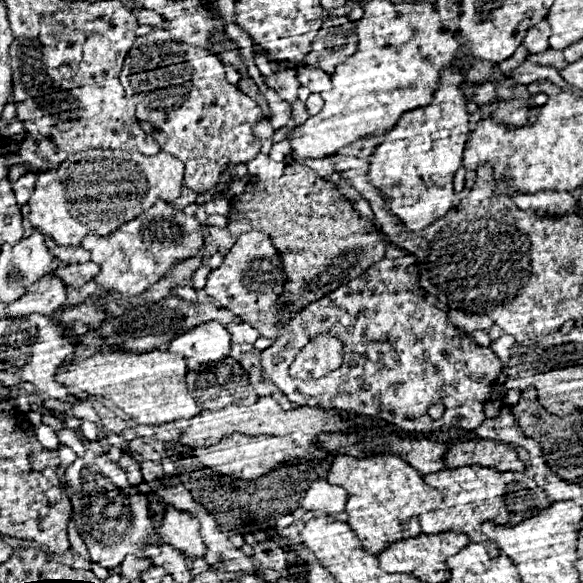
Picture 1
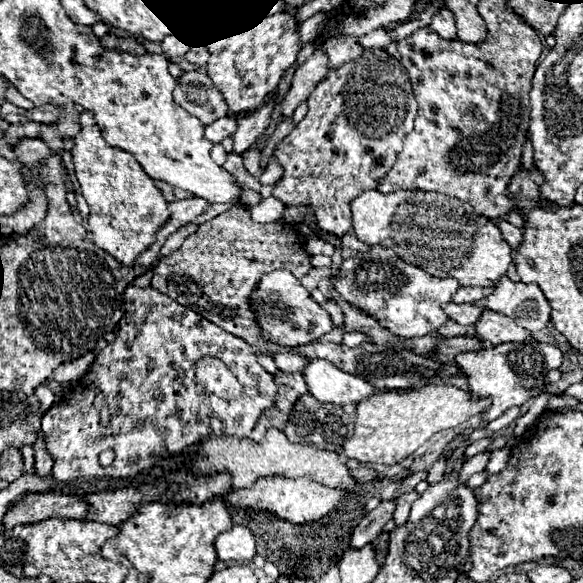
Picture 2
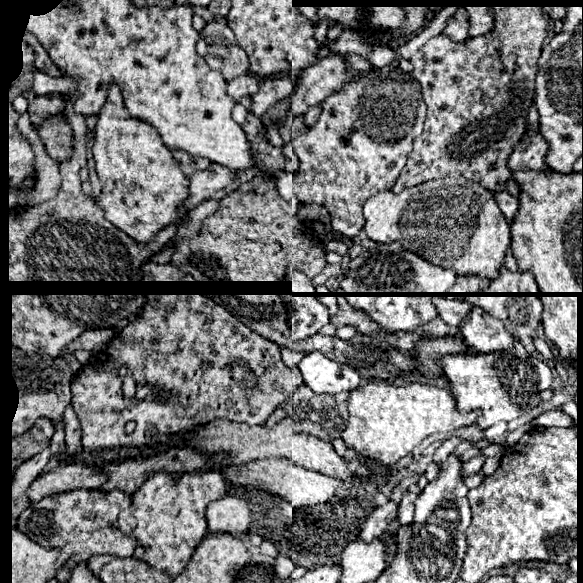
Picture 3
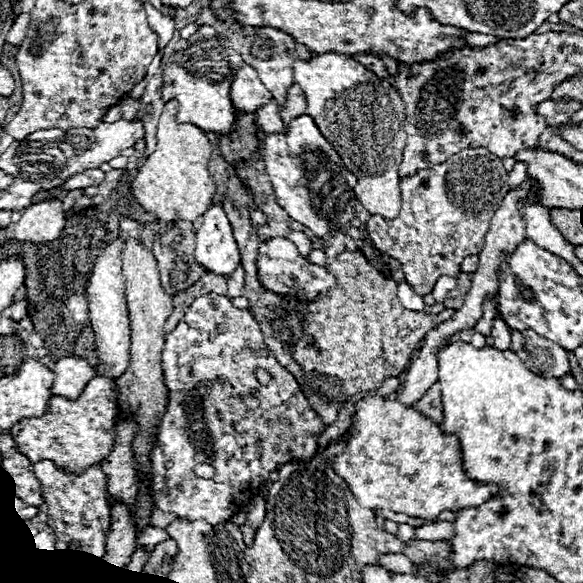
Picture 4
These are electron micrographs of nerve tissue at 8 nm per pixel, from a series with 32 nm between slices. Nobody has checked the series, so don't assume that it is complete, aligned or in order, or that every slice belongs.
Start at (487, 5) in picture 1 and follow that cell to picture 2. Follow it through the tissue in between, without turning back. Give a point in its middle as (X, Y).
(53, 63)

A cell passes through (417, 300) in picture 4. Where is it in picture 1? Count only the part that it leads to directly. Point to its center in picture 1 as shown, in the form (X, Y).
(261, 167)

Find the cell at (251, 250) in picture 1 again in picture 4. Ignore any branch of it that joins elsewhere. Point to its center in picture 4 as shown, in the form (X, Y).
(281, 268)

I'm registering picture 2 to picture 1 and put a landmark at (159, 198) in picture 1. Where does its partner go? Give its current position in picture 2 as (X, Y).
(379, 240)

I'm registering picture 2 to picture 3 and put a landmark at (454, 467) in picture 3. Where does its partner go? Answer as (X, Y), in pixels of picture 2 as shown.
(458, 464)

